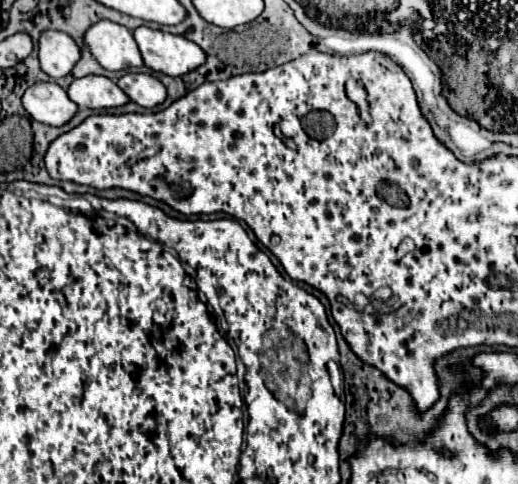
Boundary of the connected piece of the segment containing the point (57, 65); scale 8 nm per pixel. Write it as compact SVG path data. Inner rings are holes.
M45 31L39 39L39 61L41 61L41 69L59 79L71 73L71 69L75 67L75 63L81 59L81 49L77 47L77 43L61 31Z

